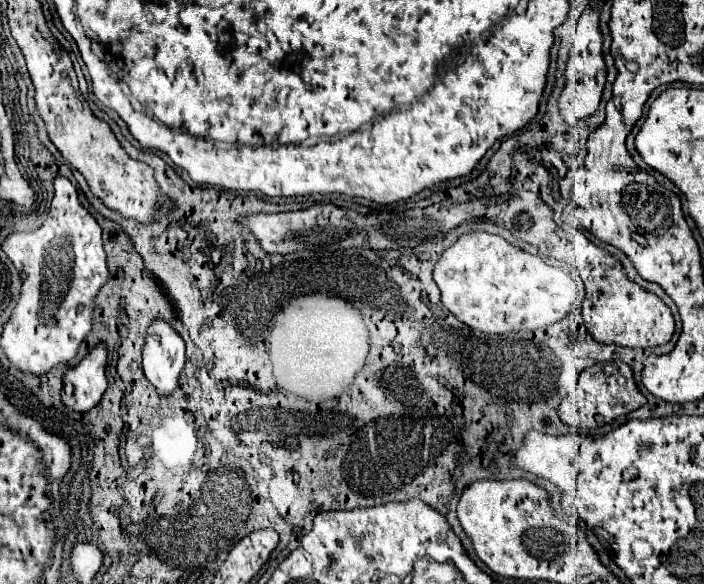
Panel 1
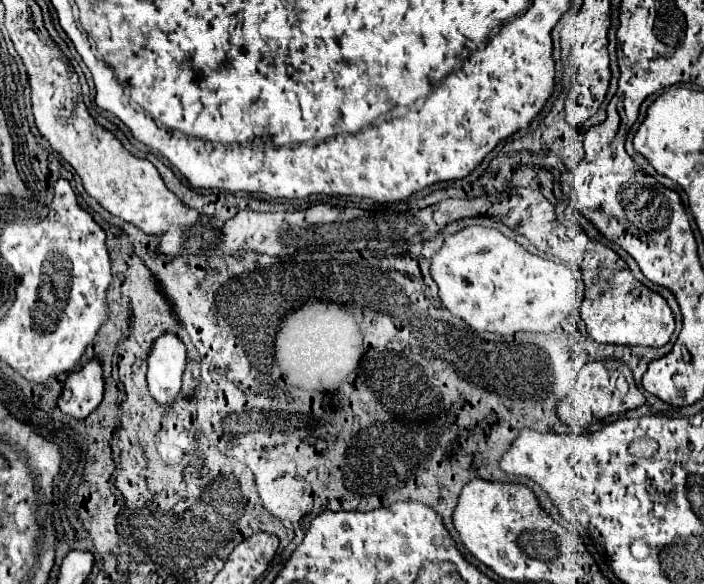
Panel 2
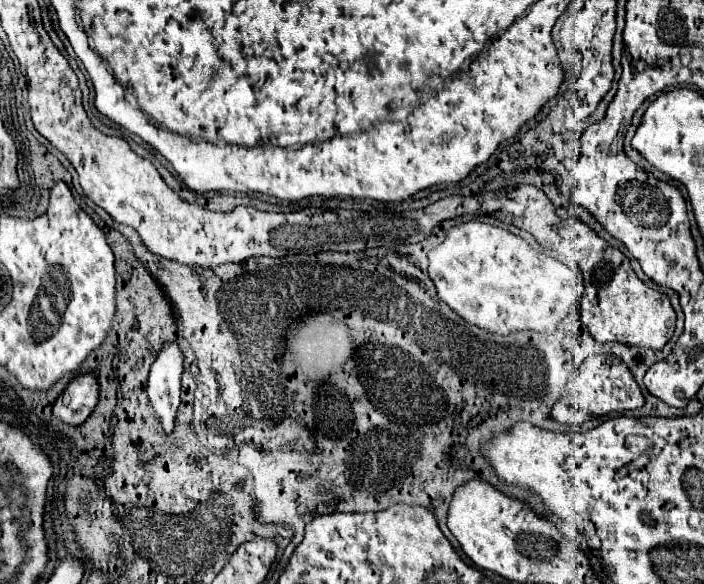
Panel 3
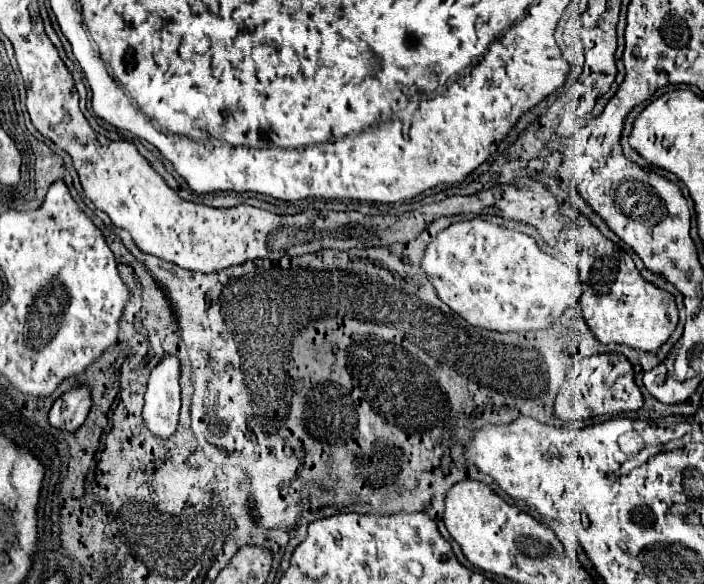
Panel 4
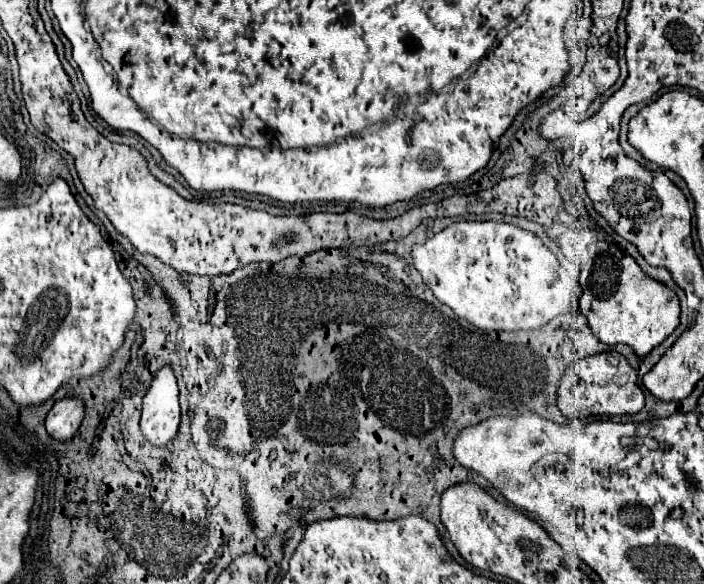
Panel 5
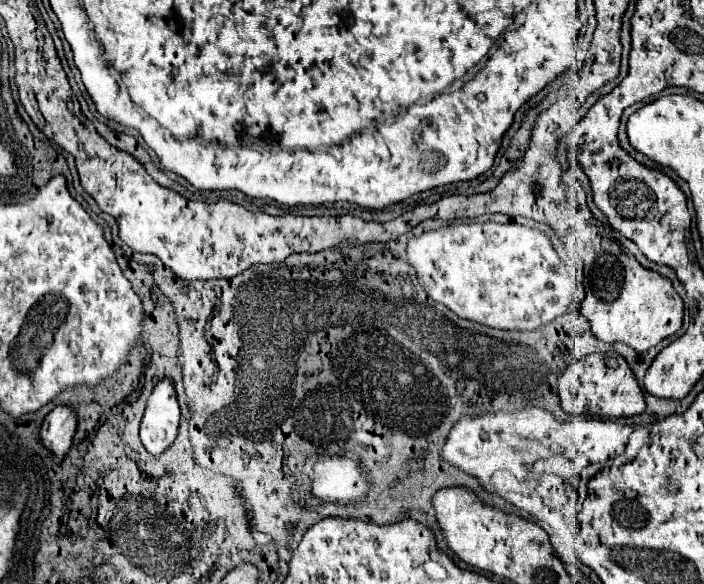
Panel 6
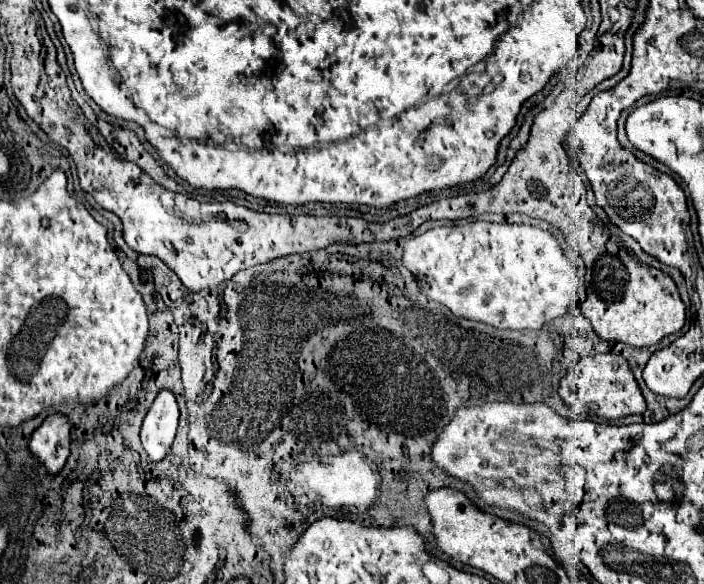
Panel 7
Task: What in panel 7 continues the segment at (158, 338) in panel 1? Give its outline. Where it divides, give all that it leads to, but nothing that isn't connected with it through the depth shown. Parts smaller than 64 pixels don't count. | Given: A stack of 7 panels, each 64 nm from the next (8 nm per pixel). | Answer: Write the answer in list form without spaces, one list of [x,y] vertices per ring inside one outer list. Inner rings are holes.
[[[162,390],[152,402],[140,430],[140,440],[152,462],[166,458],[178,428],[178,406],[170,390]]]

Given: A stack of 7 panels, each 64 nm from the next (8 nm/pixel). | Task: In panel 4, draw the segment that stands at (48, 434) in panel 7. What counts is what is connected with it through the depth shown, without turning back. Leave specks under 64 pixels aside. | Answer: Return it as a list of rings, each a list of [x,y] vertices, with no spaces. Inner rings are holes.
[[[74,388],[66,394],[62,394],[48,416],[48,422],[52,428],[56,430],[64,430],[64,432],[76,432],[90,410],[90,390],[88,388]]]

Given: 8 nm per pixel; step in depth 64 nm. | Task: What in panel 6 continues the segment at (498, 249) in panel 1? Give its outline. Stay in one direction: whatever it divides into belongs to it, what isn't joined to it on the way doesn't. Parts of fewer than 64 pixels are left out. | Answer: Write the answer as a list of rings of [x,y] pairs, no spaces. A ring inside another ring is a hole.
[[[455,222],[446,226],[446,228],[438,228],[438,230],[430,230],[430,232],[424,232],[422,236],[418,238],[410,238],[408,240],[408,264],[416,270],[416,276],[418,276],[418,282],[422,284],[422,288],[426,290],[426,294],[448,306],[456,316],[460,318],[468,318],[468,320],[474,320],[478,324],[484,324],[484,326],[490,326],[490,328],[502,328],[502,330],[536,330],[548,322],[552,322],[556,316],[564,314],[572,302],[572,296],[574,296],[574,290],[576,290],[576,278],[570,274],[570,270],[566,268],[566,264],[562,264],[560,256],[556,254],[556,248],[552,246],[552,240],[534,230],[534,228],[526,228],[526,226],[518,226],[518,224],[496,224],[496,222]]]

